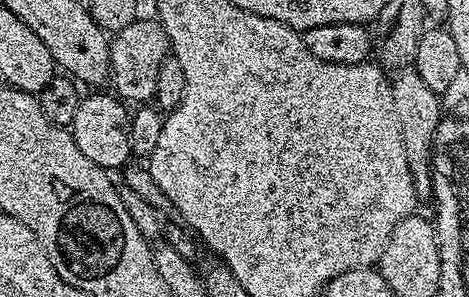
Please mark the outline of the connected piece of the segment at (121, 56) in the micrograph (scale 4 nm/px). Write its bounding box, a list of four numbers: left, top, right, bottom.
[109,17,171,104]

